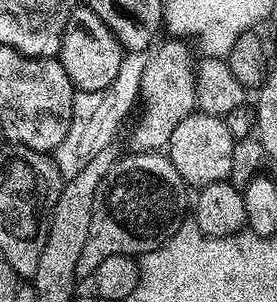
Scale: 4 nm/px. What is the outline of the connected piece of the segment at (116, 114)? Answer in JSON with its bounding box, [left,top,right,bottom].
[53,50,149,180]

